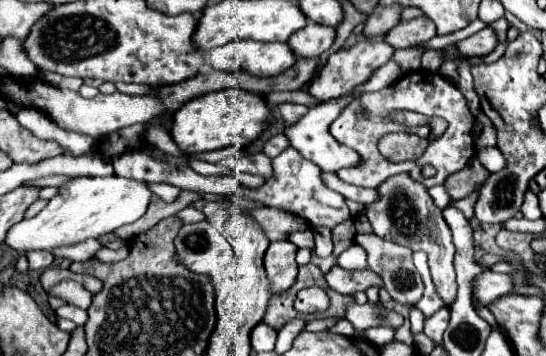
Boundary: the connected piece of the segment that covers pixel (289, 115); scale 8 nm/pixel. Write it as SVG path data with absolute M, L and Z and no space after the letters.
M281 102L277 104L277 114L281 116L281 120L285 120L285 124L289 126L291 122L299 120L303 114L307 114L307 106L303 104L293 104L293 102Z

